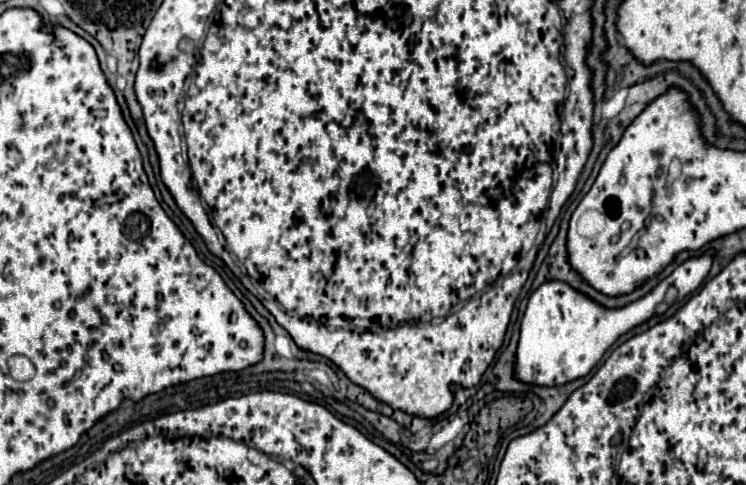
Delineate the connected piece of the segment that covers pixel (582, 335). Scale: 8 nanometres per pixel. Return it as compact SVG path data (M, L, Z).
M710 248L702 256L692 256L682 262L670 276L666 276L660 284L654 286L646 296L622 306L622 308L604 308L596 300L588 298L582 292L576 292L566 282L550 280L544 282L528 300L522 324L520 324L520 340L516 350L516 378L528 384L540 386L560 386L572 382L576 378L586 376L604 356L604 352L628 330L652 318L654 314L662 314L676 300L680 292L680 300L694 292L710 272L716 250Z

